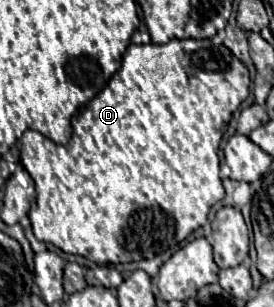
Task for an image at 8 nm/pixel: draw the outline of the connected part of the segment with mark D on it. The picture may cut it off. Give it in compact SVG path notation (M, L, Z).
M170 39L170 43L164 45L128 45L124 57L122 57L122 67L114 73L110 83L106 85L104 91L100 91L90 103L86 103L74 117L72 117L72 139L68 147L58 147L54 141L48 137L40 135L38 131L26 131L20 139L20 161L30 177L36 183L36 201L30 209L30 221L32 229L38 241L52 243L54 247L62 249L64 253L72 255L82 255L94 263L106 265L106 263L130 263L130 261L140 261L140 259L152 259L158 253L164 253L168 249L176 249L192 231L202 227L208 219L208 211L214 203L218 203L224 197L224 187L220 181L220 159L218 159L218 149L222 135L228 127L228 121L232 113L240 107L240 103L248 97L248 85L250 85L250 75L246 65L232 55L230 49L224 45L214 45L210 39L196 41L196 39Z

